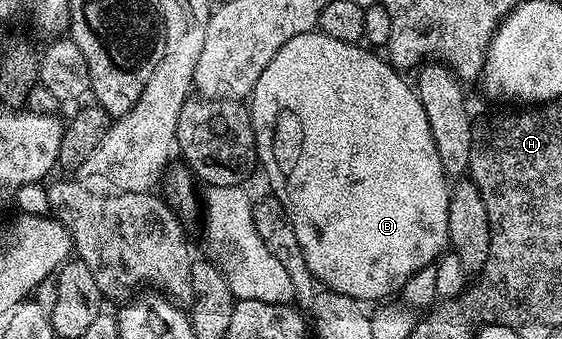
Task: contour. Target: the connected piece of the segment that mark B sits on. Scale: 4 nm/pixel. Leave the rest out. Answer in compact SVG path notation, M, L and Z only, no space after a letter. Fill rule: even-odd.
M309 29L298 37L290 37L278 53L274 53L274 61L262 69L262 77L254 85L250 96L252 112L252 128L256 138L256 157L259 166L264 167L264 175L268 178L267 190L275 195L293 226L294 234L305 254L306 265L316 279L329 291L337 291L346 297L359 301L378 299L384 301L395 293L403 292L408 278L418 273L423 267L431 266L449 246L448 242L448 192L450 179L445 174L442 161L439 159L435 139L431 135L430 121L427 120L426 109L417 95L417 88L403 79L401 72L388 62L387 58L376 55L375 50L360 43L334 41L334 37L326 37L318 29Z

